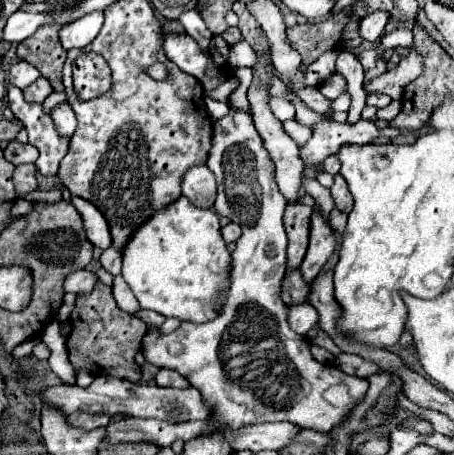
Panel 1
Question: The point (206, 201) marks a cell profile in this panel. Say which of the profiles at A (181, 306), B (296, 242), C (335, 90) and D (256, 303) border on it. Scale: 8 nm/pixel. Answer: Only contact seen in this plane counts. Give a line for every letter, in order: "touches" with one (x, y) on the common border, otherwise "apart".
A: touches (195, 205)
B: apart
C: apart
D: touches (216, 183)

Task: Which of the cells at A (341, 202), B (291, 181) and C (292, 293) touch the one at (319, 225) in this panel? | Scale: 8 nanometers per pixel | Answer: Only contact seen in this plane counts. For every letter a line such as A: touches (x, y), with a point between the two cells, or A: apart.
A: apart
B: apart
C: touches (302, 277)

